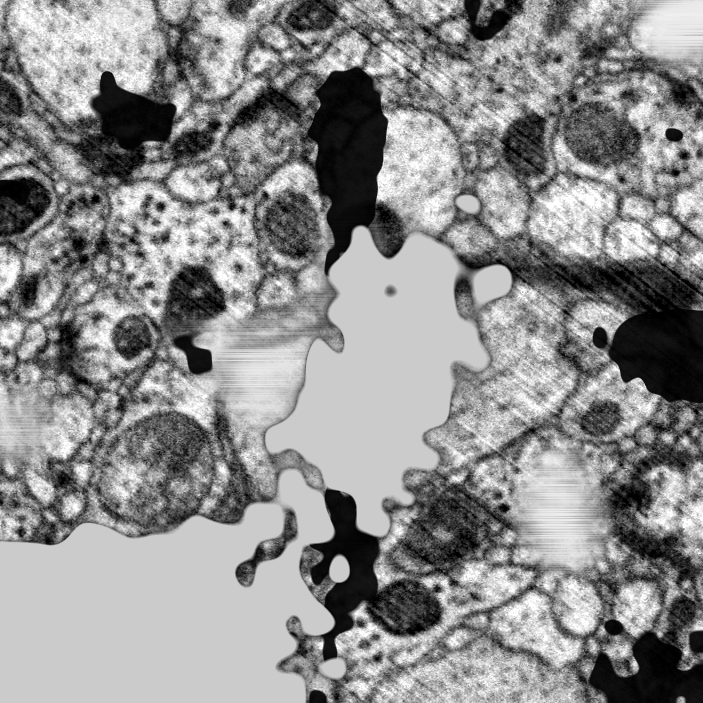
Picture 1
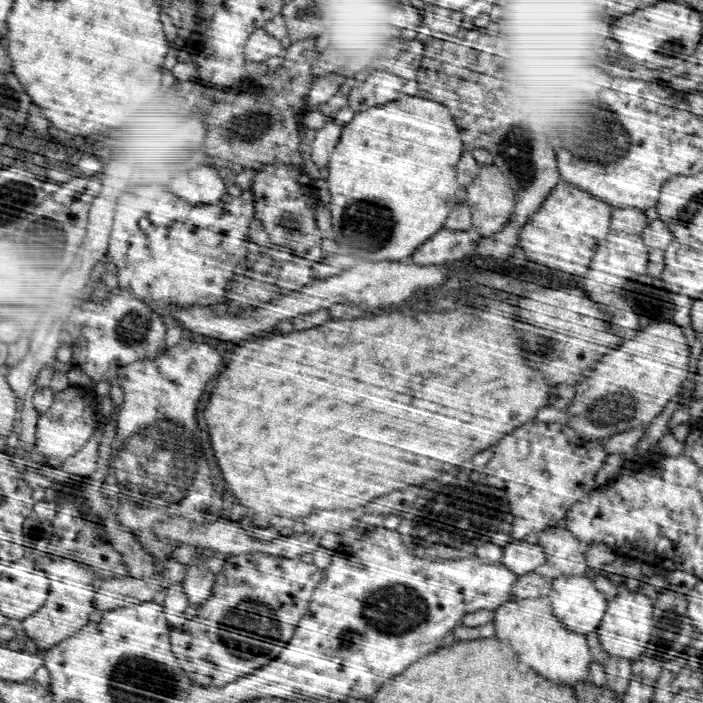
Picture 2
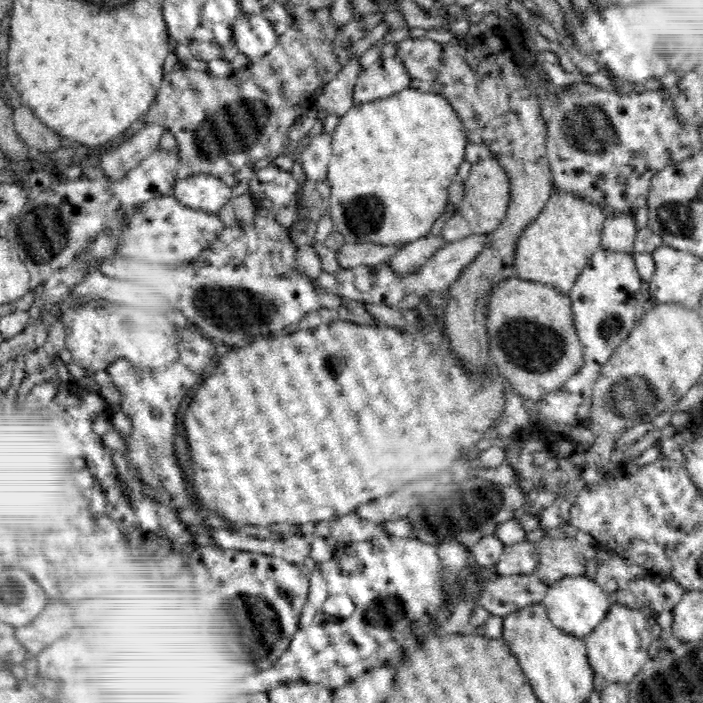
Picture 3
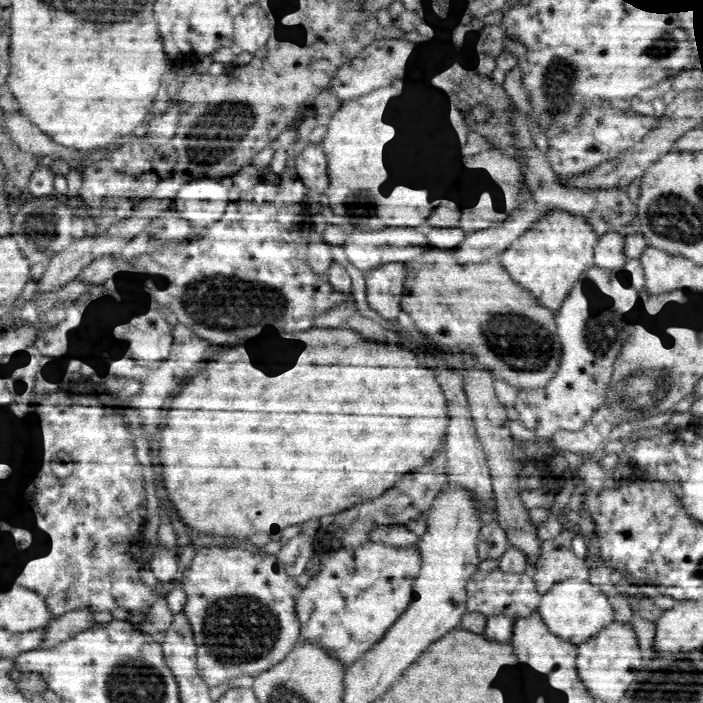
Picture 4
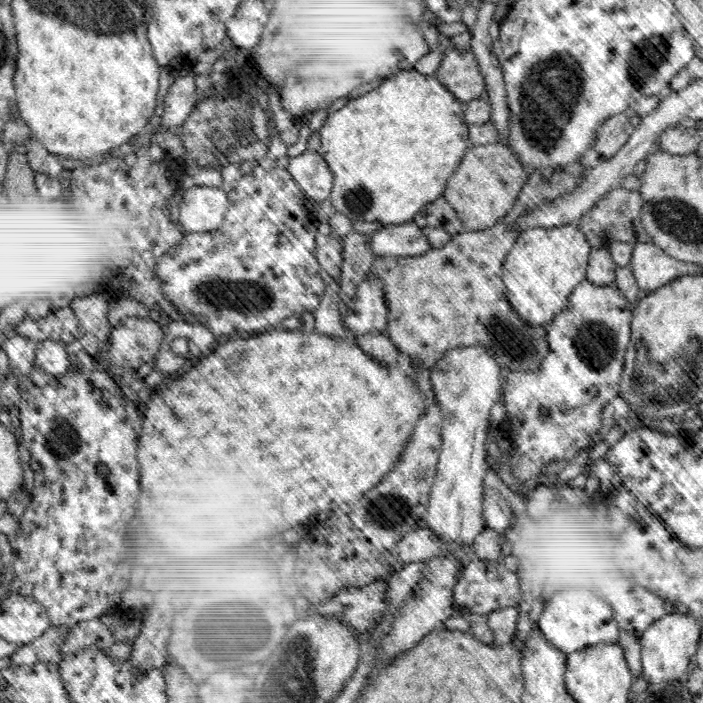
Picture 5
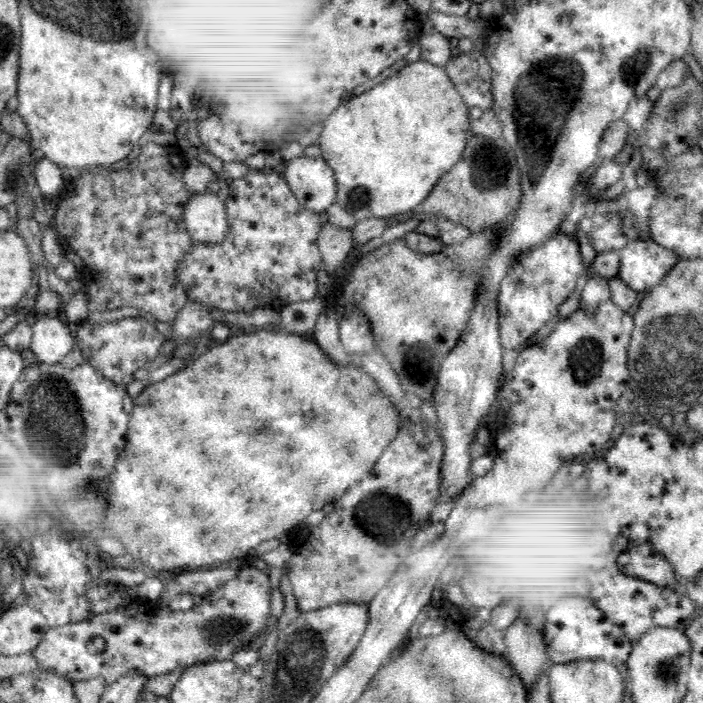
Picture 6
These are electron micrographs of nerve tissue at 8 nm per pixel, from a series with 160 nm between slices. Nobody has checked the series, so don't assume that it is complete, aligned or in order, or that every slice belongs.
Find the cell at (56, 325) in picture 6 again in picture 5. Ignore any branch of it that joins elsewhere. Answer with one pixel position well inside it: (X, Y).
(52, 356)

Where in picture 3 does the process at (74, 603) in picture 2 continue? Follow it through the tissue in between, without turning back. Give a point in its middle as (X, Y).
(57, 621)

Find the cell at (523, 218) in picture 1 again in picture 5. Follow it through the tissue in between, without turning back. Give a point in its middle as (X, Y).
(490, 179)

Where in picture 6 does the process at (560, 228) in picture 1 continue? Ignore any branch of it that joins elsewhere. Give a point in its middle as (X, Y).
(541, 279)

